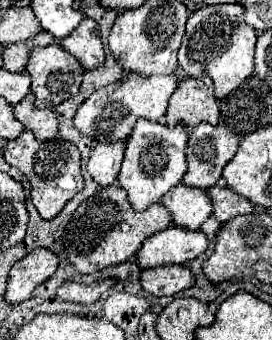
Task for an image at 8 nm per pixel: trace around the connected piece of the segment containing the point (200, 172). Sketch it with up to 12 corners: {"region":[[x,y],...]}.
{"region":[[197,125],[187,143],[191,187],[213,187],[239,147],[223,125]]}

